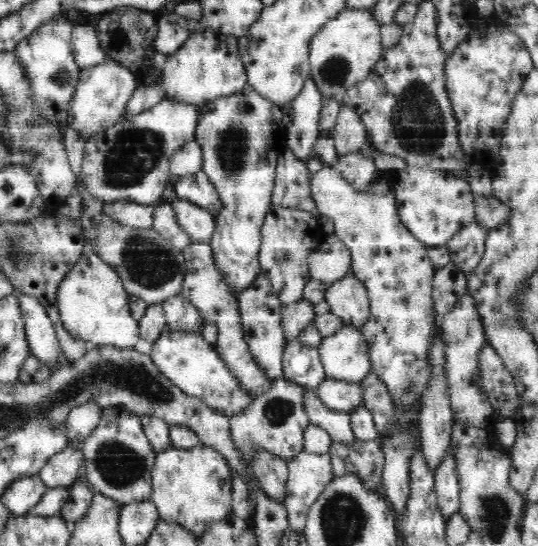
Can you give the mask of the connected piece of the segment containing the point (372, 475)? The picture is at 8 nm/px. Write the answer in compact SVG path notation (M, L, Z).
M358 441L351 448L333 445L330 451L335 478L352 476L367 492L382 493L385 457L380 441Z

